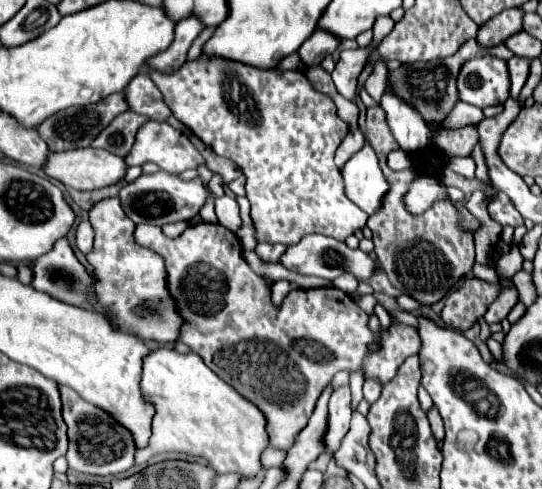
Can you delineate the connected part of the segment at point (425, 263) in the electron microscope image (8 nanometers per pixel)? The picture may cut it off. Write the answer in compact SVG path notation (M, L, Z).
M379 106L367 110L365 132L367 142L373 146L379 158L379 166L389 182L389 190L383 196L381 208L367 220L367 226L373 232L375 254L379 258L381 270L389 276L391 284L403 294L409 294L421 304L435 304L453 288L459 278L463 278L471 270L475 262L473 236L459 230L457 212L455 208L451 208L451 204L437 204L433 208L433 216L409 216L403 208L403 192L407 192L407 184L411 184L417 172L395 172L387 166L387 154L395 150L397 144L387 128L383 110Z

